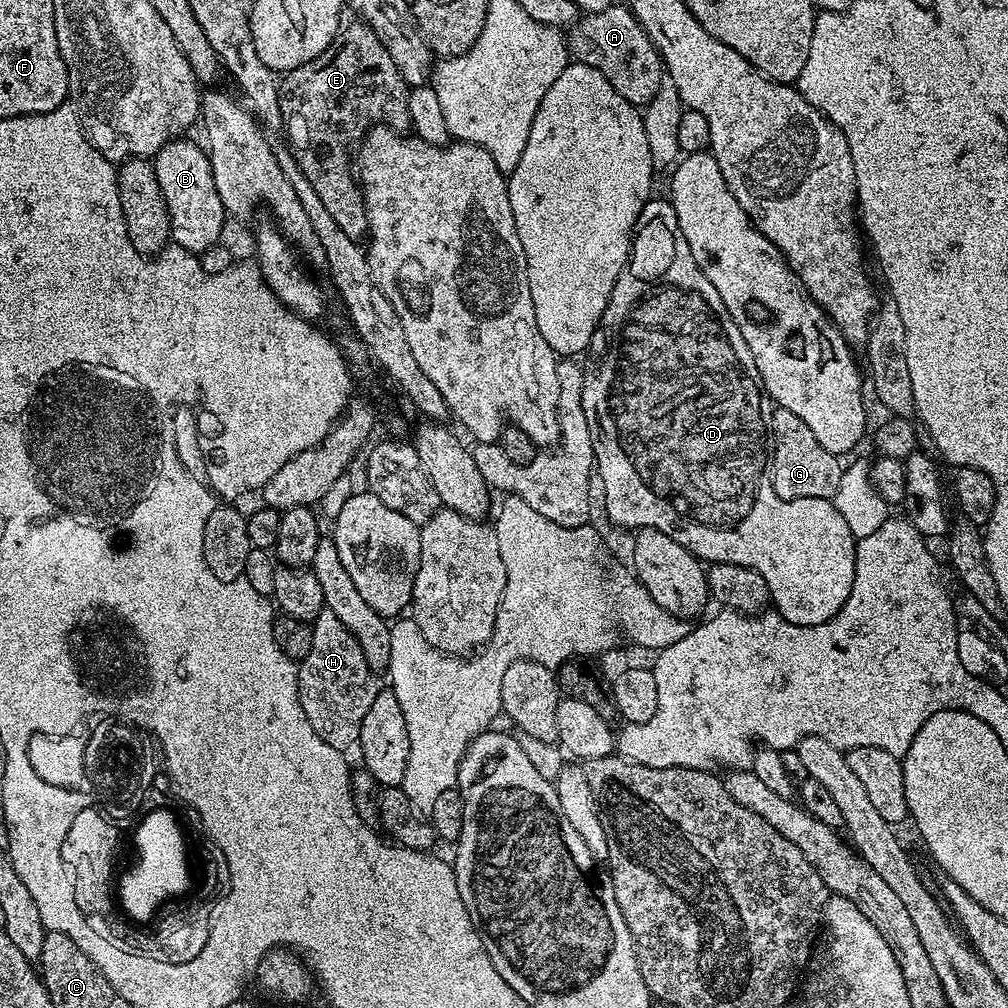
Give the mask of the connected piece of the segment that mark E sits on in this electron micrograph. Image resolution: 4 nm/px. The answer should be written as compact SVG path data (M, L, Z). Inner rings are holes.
M345 23L332 39L331 46L322 50L318 58L310 58L310 62L302 62L302 66L279 77L278 106L282 110L283 135L288 135L287 147L302 174L306 174L306 182L314 186L322 206L326 206L326 210L334 217L335 224L352 240L360 242L367 237L368 219L364 191L354 171L354 149L368 133L368 129L375 125L385 123L395 132L404 134L411 129L412 123L408 105L410 86L402 74L398 74L398 66L394 66L378 34L374 34L368 24L355 23Z

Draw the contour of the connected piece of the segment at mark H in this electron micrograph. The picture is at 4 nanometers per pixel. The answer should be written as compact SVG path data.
M323 608L318 618L311 620L310 627L310 654L299 661L296 669L298 698L318 738L330 746L348 750L351 744L353 747L359 741L362 718L366 718L376 697L377 673L366 662L366 654L362 654L358 638L342 626L342 621L329 608Z

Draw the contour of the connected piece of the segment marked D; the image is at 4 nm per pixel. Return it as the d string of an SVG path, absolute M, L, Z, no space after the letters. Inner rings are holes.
M649 199L642 214L638 214L628 261L622 274L618 274L614 282L610 302L606 302L606 310L586 349L588 364L586 363L584 368L582 382L582 410L586 410L586 422L590 426L594 472L598 477L598 484L604 487L604 508L618 527L632 528L631 530L642 528L662 530L662 534L666 534L671 540L693 552L701 562L733 564L758 570L758 574L766 578L766 586L770 586L775 611L791 624L818 626L834 618L834 614L842 610L846 598L850 598L850 586L854 586L857 539L850 534L850 526L846 526L842 514L838 514L836 505L831 500L778 498L772 485L772 477L768 473L770 428L766 423L766 408L764 412L766 393L762 378L758 374L758 366L754 366L754 354L750 354L750 346L746 346L746 338L742 338L742 330L738 330L734 318L730 318L730 310L726 310L726 302L718 298L718 290L714 290L710 278L706 278L698 262L694 262L694 254L690 254L690 246L686 246L686 237L682 234L682 226L678 226L678 214L674 214L671 199L656 199Z

